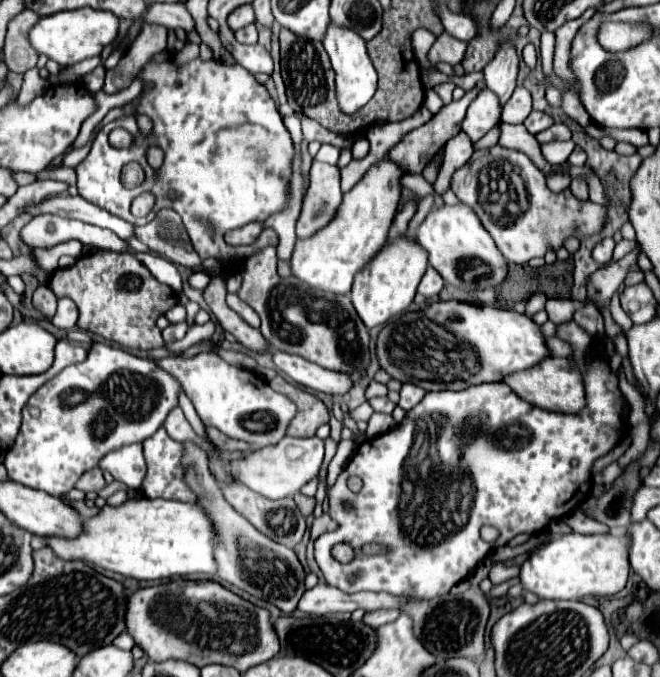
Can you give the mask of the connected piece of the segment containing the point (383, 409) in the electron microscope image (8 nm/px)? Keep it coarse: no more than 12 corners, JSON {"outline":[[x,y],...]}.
{"outline":[[374,397],[368,403],[374,411],[392,413],[396,403],[388,397]]}

